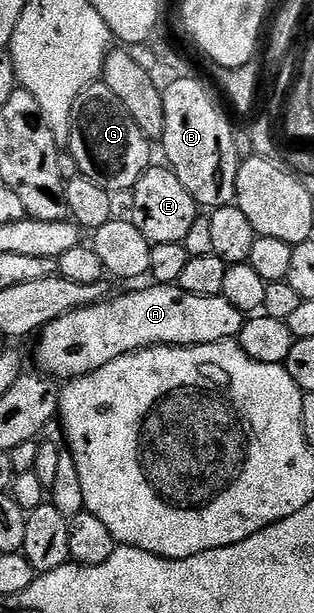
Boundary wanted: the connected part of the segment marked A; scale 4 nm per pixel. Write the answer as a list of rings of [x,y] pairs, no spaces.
[[[153,282],[150,288],[137,288],[134,292],[115,296],[99,304],[76,308],[42,328],[39,333],[41,342],[37,346],[37,360],[42,365],[38,365],[54,377],[76,378],[99,370],[128,352],[137,352],[141,348],[158,344],[217,344],[220,340],[233,340],[240,337],[241,328],[247,319],[246,313],[235,307],[224,294],[208,296],[188,292],[177,282]]]

